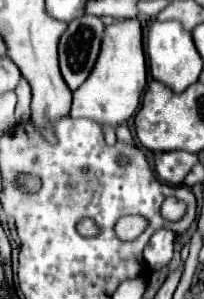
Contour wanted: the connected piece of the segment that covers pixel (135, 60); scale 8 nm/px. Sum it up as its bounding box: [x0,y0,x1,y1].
[72,20,146,126]

